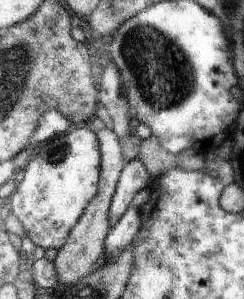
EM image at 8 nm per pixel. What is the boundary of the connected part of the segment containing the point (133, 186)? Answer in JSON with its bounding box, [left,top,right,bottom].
[107,158,155,231]

